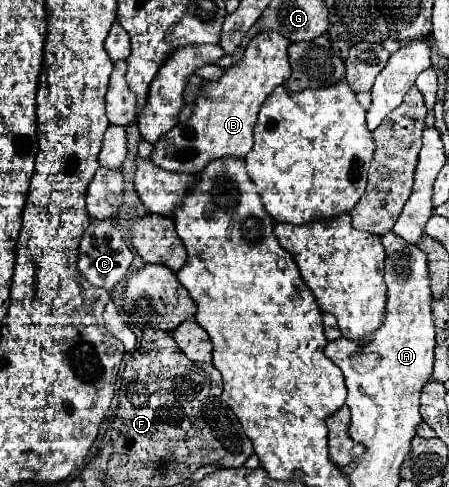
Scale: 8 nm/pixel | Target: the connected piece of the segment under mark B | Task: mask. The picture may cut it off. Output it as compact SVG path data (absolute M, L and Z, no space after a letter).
M276 30L254 36L238 64L228 68L220 80L202 86L192 116L158 140L150 160L164 170L200 174L214 160L228 156L244 158L254 146L254 124L266 96L290 78L288 44L290 42Z

